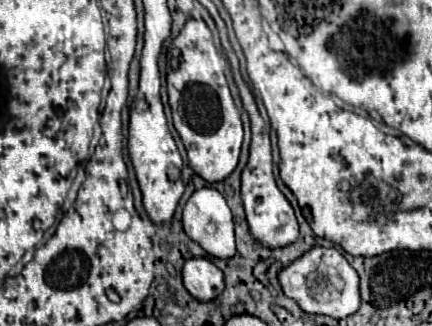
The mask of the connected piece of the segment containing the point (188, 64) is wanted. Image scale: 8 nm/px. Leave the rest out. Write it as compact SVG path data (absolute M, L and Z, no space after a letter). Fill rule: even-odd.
M190 17L182 31L174 37L174 45L180 49L180 65L178 69L168 69L166 73L174 127L186 147L194 173L208 183L224 181L236 169L242 145L240 111L234 105L224 75L226 61L216 51L212 33L202 19Z

